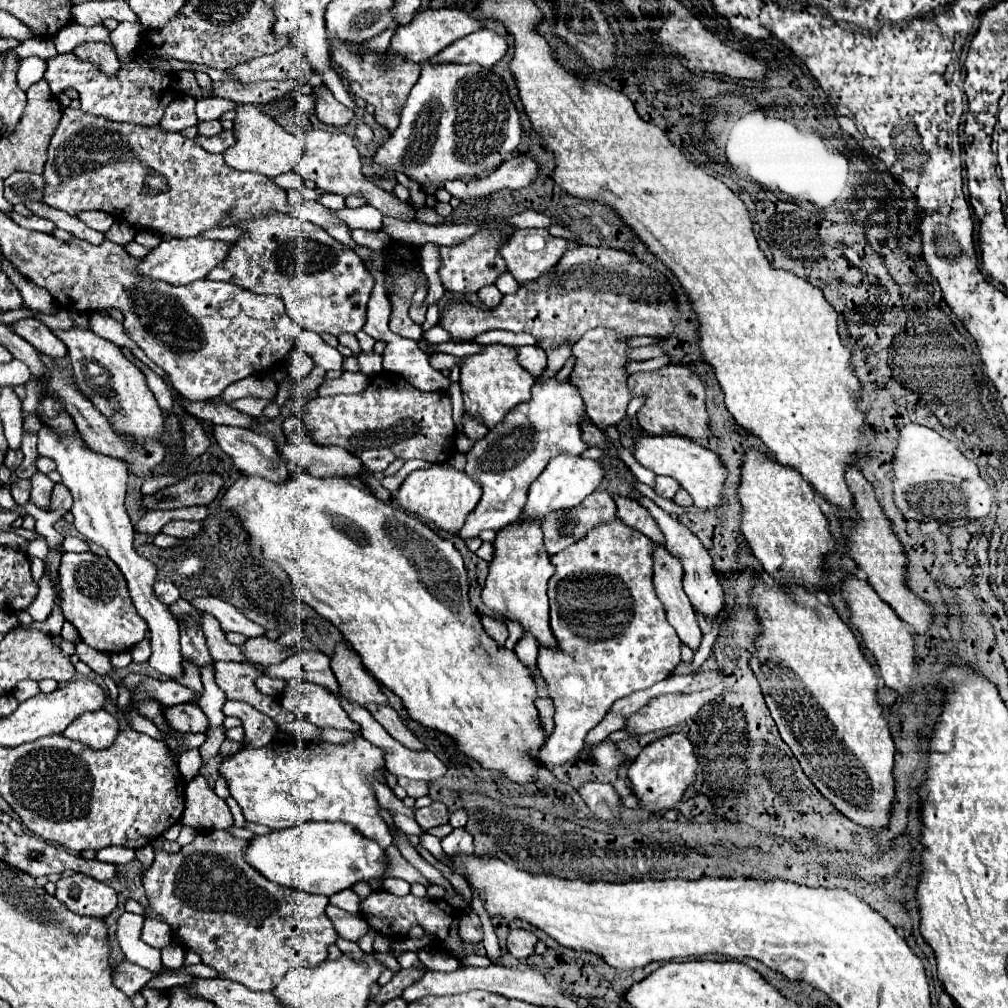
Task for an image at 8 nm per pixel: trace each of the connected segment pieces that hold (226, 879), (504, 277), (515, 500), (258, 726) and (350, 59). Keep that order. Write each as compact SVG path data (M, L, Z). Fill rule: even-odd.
M202 831L178 853L166 853L162 845L164 837L152 843L154 865L142 881L150 909L154 909L170 925L178 945L182 945L186 951L198 953L202 963L216 969L222 979L236 981L252 991L266 993L276 989L276 985L290 969L316 967L326 961L328 947L338 939L338 933L324 913L328 897L310 895L292 887L280 887L260 877L260 873L246 865L240 855L246 841L236 839L226 831Z
M504 271L504 273L496 279L496 283L494 283L494 285L496 285L496 287L498 287L498 291L500 291L500 293L504 293L504 295L506 295L506 293L514 293L514 291L518 289L516 279L514 279L508 271Z
M556 379L534 383L532 399L508 413L496 429L476 441L466 453L464 471L482 485L482 499L468 515L458 537L470 539L478 537L482 529L504 529L514 523L526 503L530 483L546 469L550 459L558 455L580 455L586 449L578 427L582 415L584 401L574 385L558 383Z
M226 701L222 711L224 711L224 715L234 715L234 717L238 717L242 721L244 731L246 731L244 745L250 747L250 749L260 749L260 747L268 745L272 741L276 729L278 729L274 725L274 721L270 721L270 717L256 711L248 703Z
M336 45L330 55L334 57L334 63L344 67L346 79L350 81L350 87L352 87L352 93L356 97L364 99L366 103L374 105L376 123L380 123L384 129L388 129L392 133L398 127L404 101L406 101L412 85L420 77L420 67L416 63L404 61L400 57L392 57L388 53L384 53L384 55L364 53L362 57L358 57L356 55L358 51L360 51L360 45Z

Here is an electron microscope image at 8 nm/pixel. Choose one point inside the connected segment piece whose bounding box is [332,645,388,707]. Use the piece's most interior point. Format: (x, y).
(357, 685)

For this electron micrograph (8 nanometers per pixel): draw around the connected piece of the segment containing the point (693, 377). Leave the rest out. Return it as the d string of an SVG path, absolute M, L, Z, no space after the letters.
M666 365L650 373L634 373L628 377L628 389L632 397L644 397L644 405L636 413L638 427L650 435L682 435L688 439L708 437L708 415L704 405L704 385L696 373L682 365Z

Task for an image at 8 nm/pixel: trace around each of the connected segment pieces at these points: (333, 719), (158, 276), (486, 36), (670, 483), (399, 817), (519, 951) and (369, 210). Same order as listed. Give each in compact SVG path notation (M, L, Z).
M286 681L280 697L282 707L300 719L306 719L318 727L334 727L358 733L358 725L344 713L340 699L322 685L308 681Z
M202 237L170 239L170 241L162 241L146 257L142 257L142 261L136 269L144 277L150 277L156 281L166 281L170 285L184 285L184 283L192 283L196 279L206 277L208 269L218 265L226 257L226 253L228 253L228 243L224 243L224 241L208 241Z
M480 29L468 37L454 41L432 59L420 63L420 67L434 63L456 63L456 65L478 63L480 67L492 67L504 57L506 49L508 45L502 35L496 35L494 31L488 29Z
M658 475L656 481L654 481L654 491L656 491L656 495L660 495L660 497L664 497L664 499L672 499L678 489L680 489L680 485L678 485L672 477L662 477L662 475Z
M394 813L392 817L394 817L394 825L396 825L400 831L404 831L406 835L420 837L420 835L424 835L424 833L426 833L424 829L420 829L420 825L416 825L416 821L414 821L414 819L410 819L410 817L402 815L402 813Z
M512 929L508 935L508 951L520 961L534 953L536 943L538 943L538 937L526 929Z
M358 207L358 209L338 209L338 211L332 211L334 217L342 219L348 229L368 229L368 231L378 231L380 225L382 225L382 213L378 213L374 207Z

